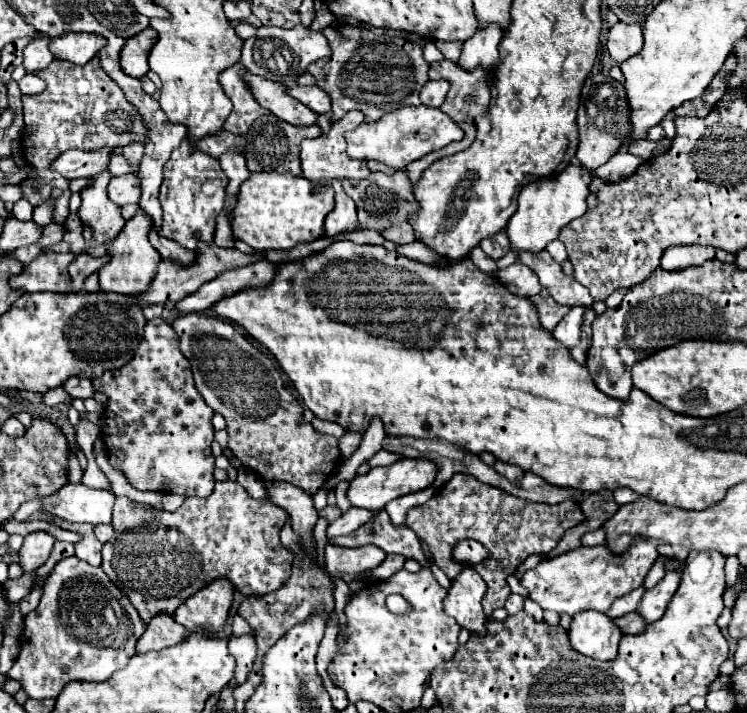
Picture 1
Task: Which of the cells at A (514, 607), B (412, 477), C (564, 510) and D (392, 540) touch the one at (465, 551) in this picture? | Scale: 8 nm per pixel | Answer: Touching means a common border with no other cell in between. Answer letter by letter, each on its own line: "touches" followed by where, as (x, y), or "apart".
A: apart
B: apart
C: touches (474, 540)
D: apart

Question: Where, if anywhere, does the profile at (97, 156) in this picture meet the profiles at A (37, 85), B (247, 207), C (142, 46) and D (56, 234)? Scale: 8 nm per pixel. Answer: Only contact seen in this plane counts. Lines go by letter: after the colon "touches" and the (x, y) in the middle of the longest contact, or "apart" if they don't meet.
A: apart
B: apart
C: apart
D: apart

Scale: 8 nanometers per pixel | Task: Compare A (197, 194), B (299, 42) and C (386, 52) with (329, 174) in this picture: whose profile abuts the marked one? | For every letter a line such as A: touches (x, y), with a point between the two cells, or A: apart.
A: apart
B: apart
C: touches (351, 110)

